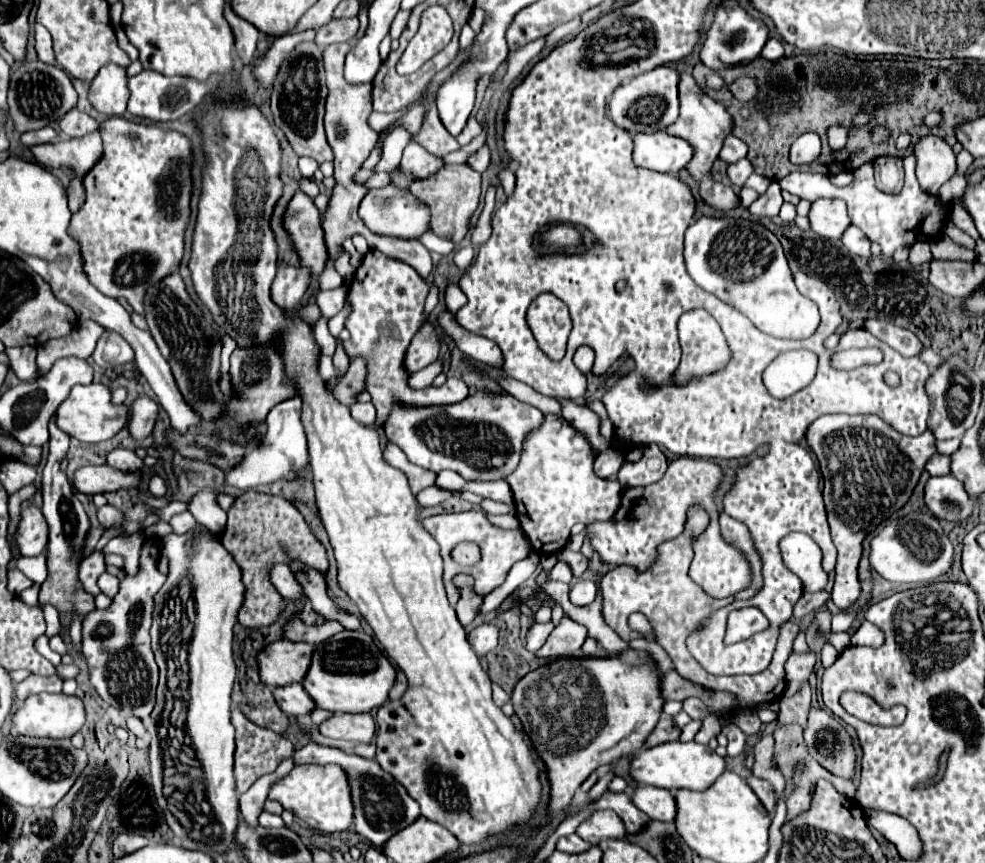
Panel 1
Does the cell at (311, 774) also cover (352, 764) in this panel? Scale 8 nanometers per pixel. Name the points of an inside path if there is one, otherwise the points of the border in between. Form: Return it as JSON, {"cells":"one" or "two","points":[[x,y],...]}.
{"cells":"two","points":[[295,765],[336,764],[342,767],[342,769],[345,771],[350,786],[351,800],[354,806],[354,818],[352,829]]}

